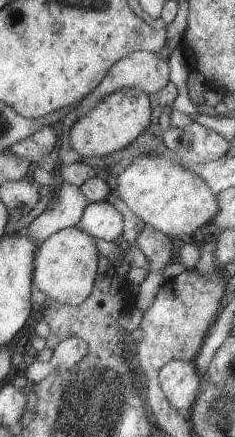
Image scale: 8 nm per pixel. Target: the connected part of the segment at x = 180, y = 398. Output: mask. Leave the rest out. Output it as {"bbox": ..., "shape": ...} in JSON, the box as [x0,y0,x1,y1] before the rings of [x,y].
{"bbox":[157,360,201,413],"shape":[[[169,360],[157,372],[157,379],[166,400],[174,409],[187,413],[199,391],[201,375],[193,361]]]}

